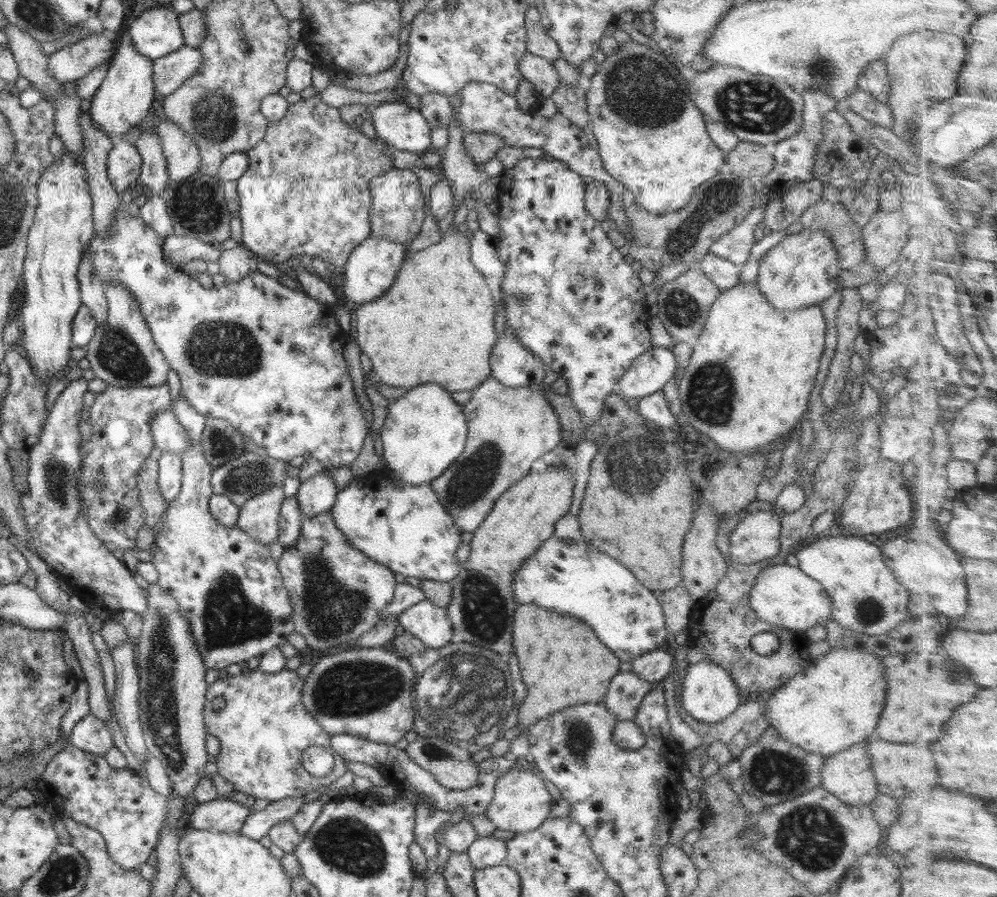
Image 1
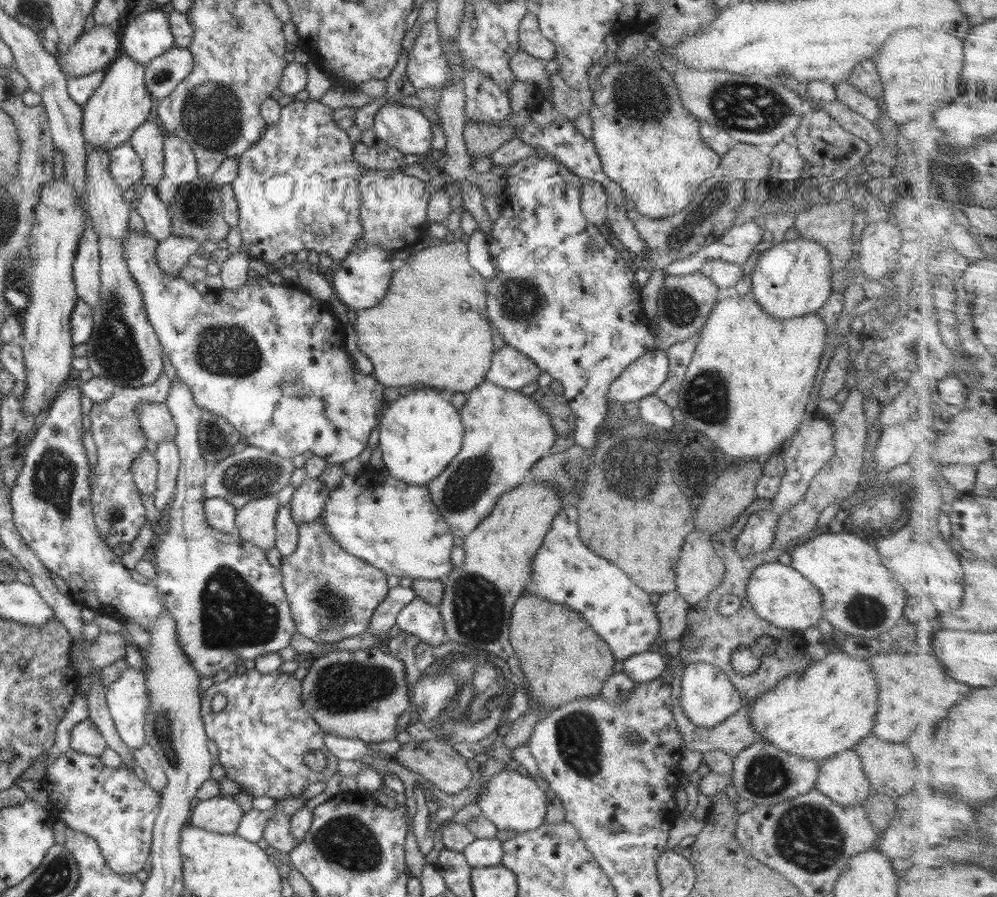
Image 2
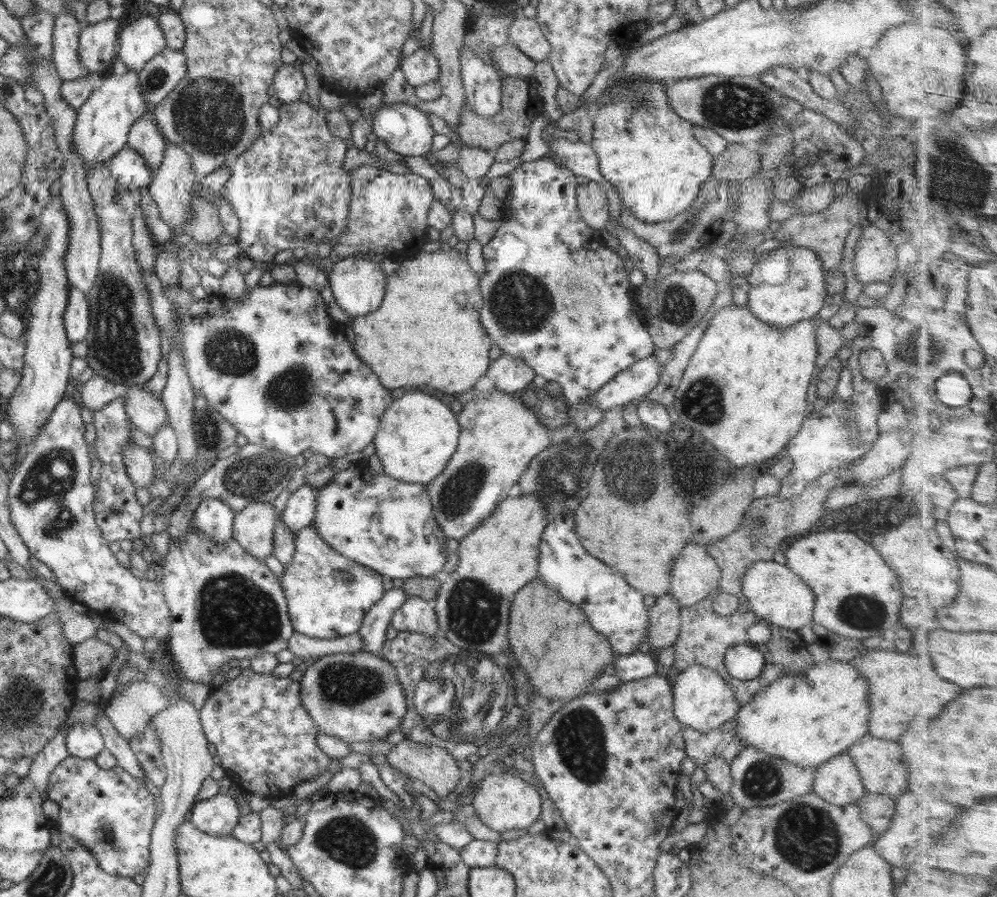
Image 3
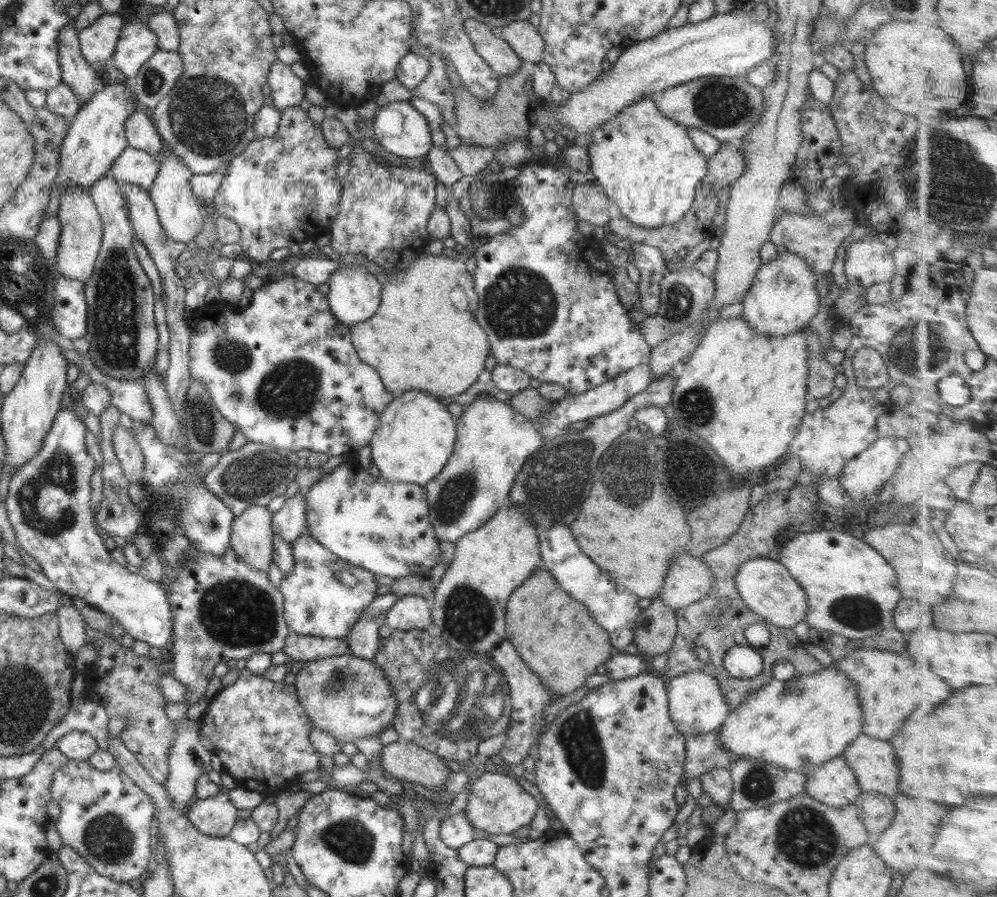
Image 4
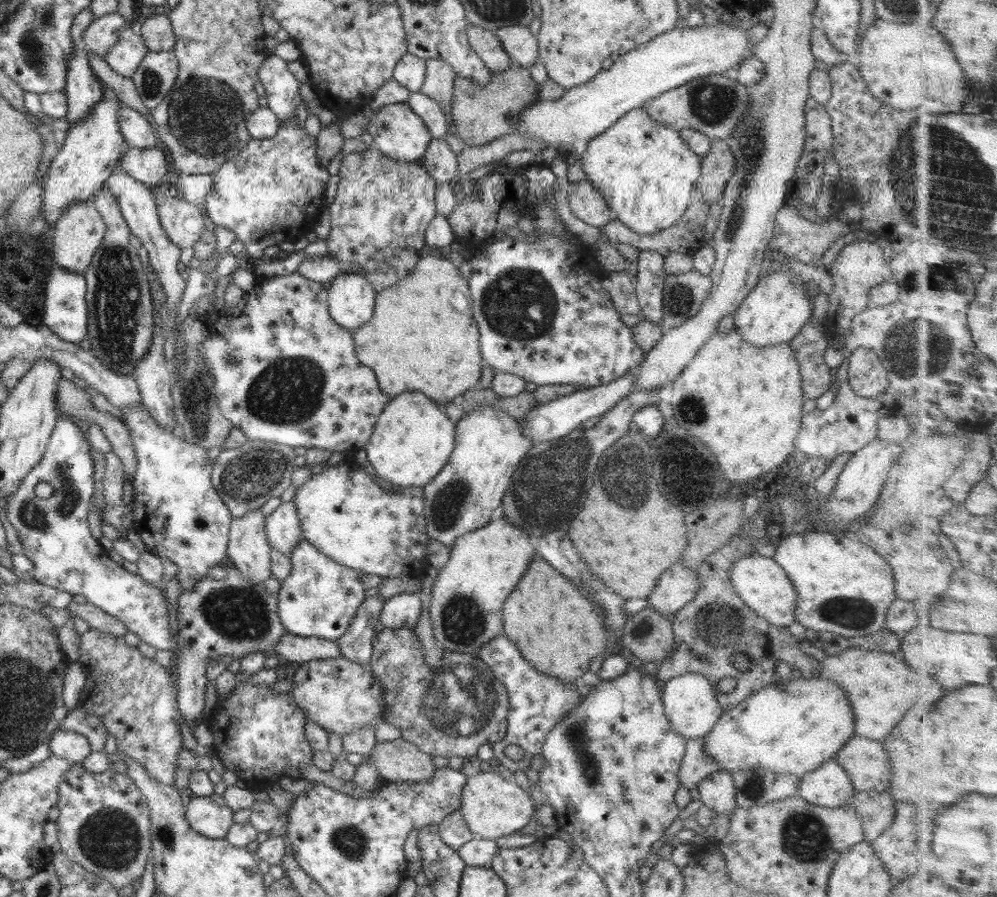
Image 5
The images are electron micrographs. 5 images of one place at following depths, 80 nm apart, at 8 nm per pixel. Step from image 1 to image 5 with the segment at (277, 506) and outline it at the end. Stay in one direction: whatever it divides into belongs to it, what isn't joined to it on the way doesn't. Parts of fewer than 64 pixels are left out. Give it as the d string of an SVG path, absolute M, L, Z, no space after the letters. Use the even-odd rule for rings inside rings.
M260 509L233 518L229 528L227 558L242 576L264 583L271 574L272 551L266 529L266 516Z

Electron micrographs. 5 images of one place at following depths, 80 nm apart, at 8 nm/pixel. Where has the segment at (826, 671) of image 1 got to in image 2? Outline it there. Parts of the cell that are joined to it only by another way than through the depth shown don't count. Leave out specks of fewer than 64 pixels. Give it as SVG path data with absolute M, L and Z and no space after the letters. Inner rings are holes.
M844 650L828 653L824 660L814 661L804 671L784 678L776 687L752 702L749 716L754 733L788 754L818 762L848 748L854 748L855 744L870 734L878 708L878 684L870 668L867 655L857 652L848 655Z

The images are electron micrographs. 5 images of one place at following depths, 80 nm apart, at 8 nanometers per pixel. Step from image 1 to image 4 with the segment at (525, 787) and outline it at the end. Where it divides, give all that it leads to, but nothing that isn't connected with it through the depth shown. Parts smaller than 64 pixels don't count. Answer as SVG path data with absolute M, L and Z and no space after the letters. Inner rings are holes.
M498 766L486 768L480 777L470 785L468 794L470 796L468 796L465 816L473 828L498 835L512 834L518 828L530 825L539 805L534 796L523 790L516 778Z

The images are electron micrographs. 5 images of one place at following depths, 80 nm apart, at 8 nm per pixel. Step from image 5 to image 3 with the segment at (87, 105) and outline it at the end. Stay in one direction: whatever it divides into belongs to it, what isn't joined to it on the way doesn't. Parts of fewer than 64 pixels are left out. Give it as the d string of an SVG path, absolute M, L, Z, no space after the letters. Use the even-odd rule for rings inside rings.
M67 4L63 13L54 18L52 61L59 77L68 81L88 76L89 72L84 68L78 54L79 34L83 24L74 17L73 11L68 13Z

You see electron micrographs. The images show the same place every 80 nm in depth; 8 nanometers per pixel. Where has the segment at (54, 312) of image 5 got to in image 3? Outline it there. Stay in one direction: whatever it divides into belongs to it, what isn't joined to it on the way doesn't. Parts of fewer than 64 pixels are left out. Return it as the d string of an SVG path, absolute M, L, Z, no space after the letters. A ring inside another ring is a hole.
M72 285L64 311L64 329L71 343L80 342L88 336L90 327L90 309L85 294Z

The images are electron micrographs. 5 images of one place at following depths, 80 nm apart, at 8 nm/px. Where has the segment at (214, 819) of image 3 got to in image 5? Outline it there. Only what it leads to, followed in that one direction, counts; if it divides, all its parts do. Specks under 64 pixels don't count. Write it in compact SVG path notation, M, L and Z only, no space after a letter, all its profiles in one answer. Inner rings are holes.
M218 794L192 798L185 808L185 814L192 830L212 839L224 839L234 824L234 811L226 805L224 796Z

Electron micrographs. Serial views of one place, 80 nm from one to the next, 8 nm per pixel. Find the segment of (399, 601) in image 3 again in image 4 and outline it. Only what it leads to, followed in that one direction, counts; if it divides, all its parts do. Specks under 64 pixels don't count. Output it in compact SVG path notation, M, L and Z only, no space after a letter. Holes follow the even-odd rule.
M392 593L376 595L373 602L362 611L362 616L345 636L350 655L368 661L375 658L381 639L378 628L385 623L386 613L394 606L398 597L402 596Z

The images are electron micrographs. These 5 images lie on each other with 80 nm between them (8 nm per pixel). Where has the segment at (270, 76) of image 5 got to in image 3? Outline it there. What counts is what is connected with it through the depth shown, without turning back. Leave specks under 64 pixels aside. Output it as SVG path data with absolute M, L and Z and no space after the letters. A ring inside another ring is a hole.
M282 63L273 76L272 89L282 104L300 100L300 94L306 90L306 80L301 69L296 69L293 64Z

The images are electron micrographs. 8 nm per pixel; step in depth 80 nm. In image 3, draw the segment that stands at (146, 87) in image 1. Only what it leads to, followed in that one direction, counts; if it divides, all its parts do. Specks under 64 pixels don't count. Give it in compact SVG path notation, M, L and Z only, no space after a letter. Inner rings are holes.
M112 68L112 73L102 78L102 87L86 99L77 110L75 129L72 135L73 149L81 156L86 174L95 162L109 161L116 152L127 145L130 127L140 117L148 116L148 105L142 96L138 72L129 68Z

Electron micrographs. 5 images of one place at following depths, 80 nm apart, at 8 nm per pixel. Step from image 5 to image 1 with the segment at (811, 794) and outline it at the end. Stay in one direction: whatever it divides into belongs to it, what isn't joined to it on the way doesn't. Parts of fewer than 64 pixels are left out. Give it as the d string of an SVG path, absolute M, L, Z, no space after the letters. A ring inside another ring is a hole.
M870 740L855 744L850 748L825 757L821 768L821 788L832 792L832 795L838 797L840 801L854 807L869 805L882 792L877 786L876 777L874 771L872 771L872 762L868 756L867 742L870 742Z

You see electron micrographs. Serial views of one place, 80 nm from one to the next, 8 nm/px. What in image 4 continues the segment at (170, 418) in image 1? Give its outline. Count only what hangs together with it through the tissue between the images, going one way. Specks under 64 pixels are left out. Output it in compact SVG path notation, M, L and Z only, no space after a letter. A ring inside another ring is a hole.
M103 375L99 382L109 390L112 405L132 421L151 425L153 410L141 380L120 380Z

